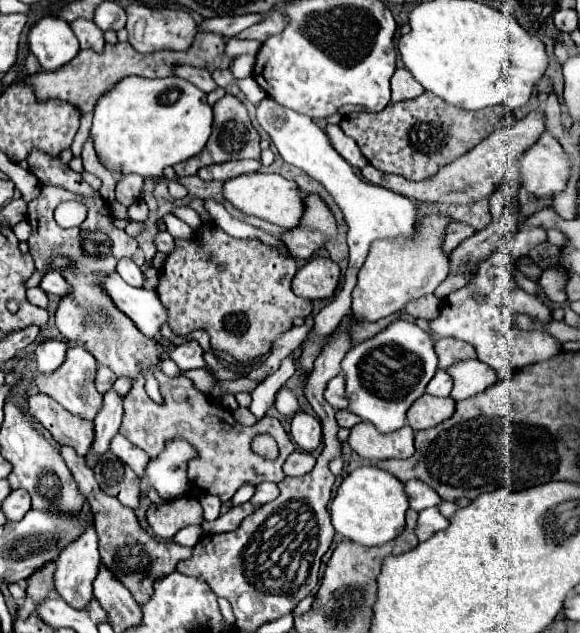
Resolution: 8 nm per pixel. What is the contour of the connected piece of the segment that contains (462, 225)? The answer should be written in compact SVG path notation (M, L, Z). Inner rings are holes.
M452 222L452 224L448 226L448 234L446 234L446 240L444 240L446 252L450 254L456 246L462 244L462 240L470 238L472 234L476 234L476 228L474 228L474 226L470 226L470 224L466 224L466 222Z

